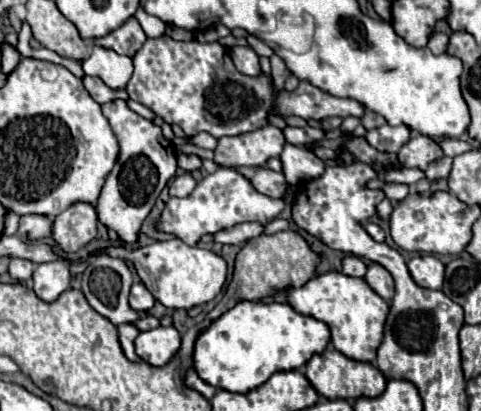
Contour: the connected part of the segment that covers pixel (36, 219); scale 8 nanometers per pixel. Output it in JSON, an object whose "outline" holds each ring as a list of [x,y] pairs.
{"outline":[[[38,214],[22,216],[18,234],[22,240],[40,240],[40,238],[52,236],[52,220]]]}

